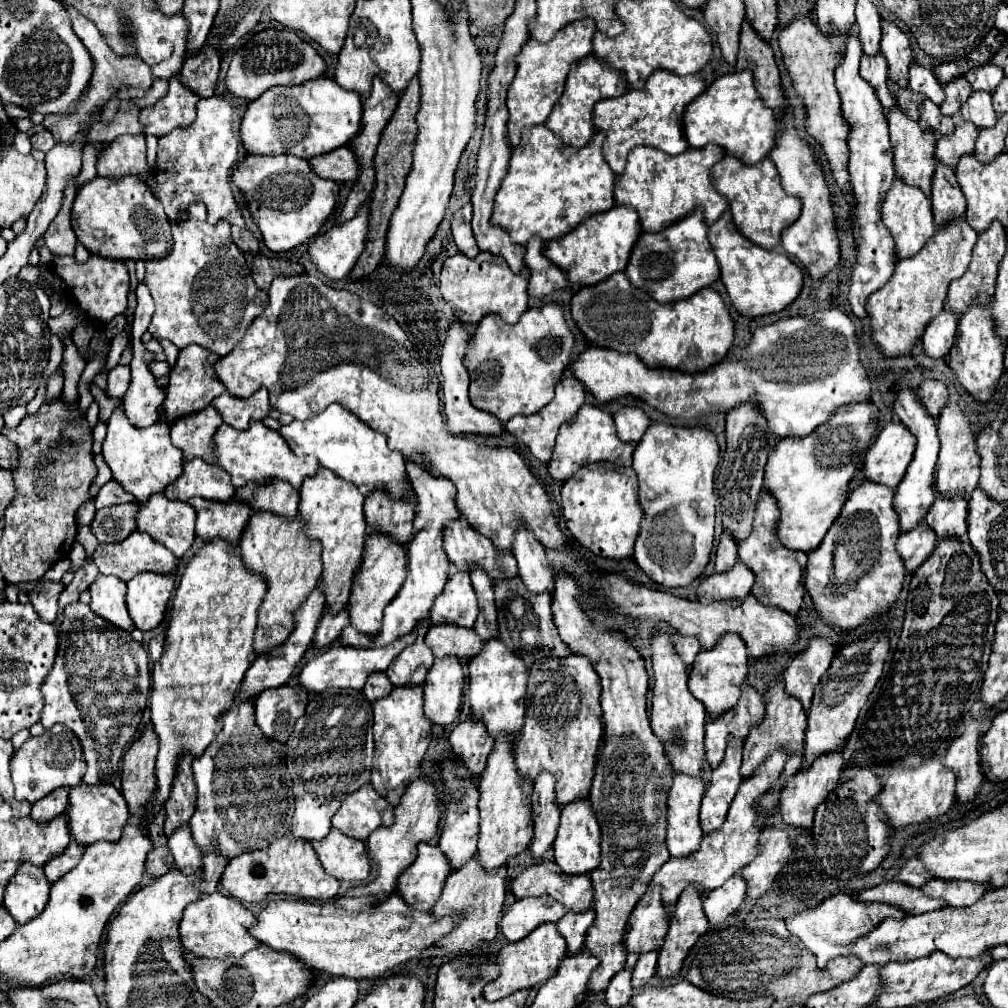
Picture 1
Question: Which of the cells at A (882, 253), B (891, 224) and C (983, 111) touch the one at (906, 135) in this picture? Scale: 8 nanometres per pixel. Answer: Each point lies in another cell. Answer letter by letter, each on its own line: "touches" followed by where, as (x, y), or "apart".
A: touches (890, 145)
B: touches (913, 186)
C: apart

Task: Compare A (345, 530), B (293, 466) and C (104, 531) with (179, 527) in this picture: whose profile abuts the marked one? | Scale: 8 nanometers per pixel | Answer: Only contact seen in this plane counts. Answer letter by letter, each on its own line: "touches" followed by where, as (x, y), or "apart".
A: apart
B: apart
C: touches (136, 518)

